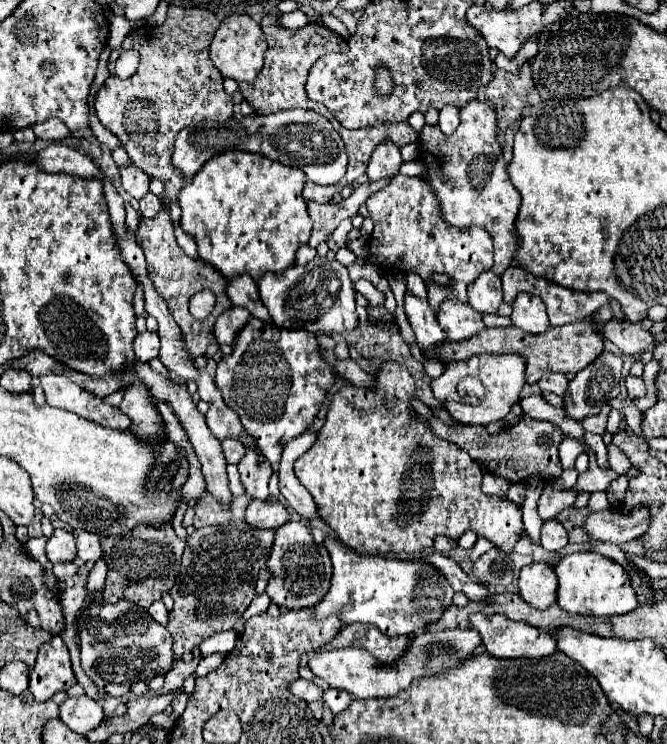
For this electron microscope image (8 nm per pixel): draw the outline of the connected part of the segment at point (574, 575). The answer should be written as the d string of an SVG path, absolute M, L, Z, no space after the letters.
M600 553L564 555L556 565L558 575L558 605L568 613L578 615L624 615L638 607L638 597L630 585L626 569Z

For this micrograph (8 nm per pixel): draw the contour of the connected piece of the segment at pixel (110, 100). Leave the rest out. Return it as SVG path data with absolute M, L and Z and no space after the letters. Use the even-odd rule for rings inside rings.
M170 5L164 25L144 25L130 31L122 41L122 47L110 53L110 77L96 93L94 107L98 121L120 139L124 151L138 169L154 179L166 181L162 195L164 203L176 201L184 183L184 177L170 165L170 151L176 133L204 119L226 121L232 117L232 97L224 93L224 77L208 55L218 25L220 21L216 15L206 9L182 9ZM134 43L140 53L140 67L132 77L120 79L114 75L114 61L122 51L134 49Z

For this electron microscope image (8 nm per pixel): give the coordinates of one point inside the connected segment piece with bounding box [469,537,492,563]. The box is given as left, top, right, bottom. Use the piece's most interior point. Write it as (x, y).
(482, 545)

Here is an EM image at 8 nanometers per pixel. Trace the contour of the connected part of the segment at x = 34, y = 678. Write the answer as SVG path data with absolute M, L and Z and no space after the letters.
M54 635L50 643L44 643L38 651L34 669L30 671L30 691L36 701L46 701L58 691L66 691L76 685L72 673L68 649L60 635Z

